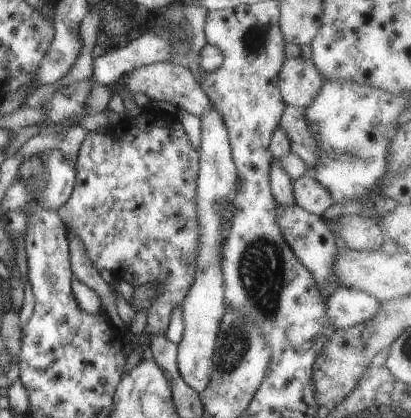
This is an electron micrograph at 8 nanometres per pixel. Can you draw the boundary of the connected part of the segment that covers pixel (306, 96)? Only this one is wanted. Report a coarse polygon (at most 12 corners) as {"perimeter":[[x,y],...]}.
{"perimeter":[[312,58],[285,59],[279,90],[287,105],[308,107],[324,84]]}

